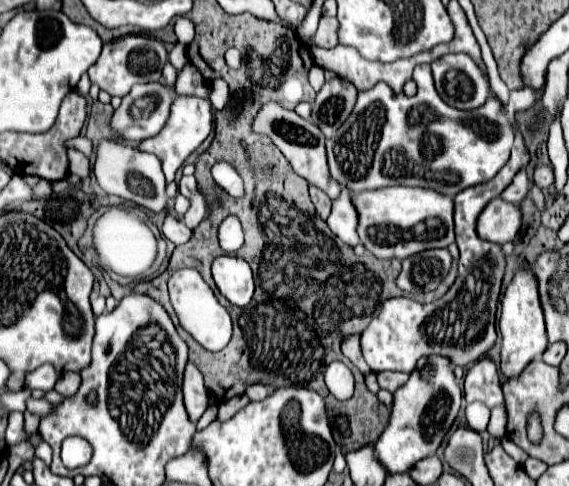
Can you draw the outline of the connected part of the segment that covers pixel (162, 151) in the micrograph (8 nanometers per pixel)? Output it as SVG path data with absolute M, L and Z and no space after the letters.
M178 95L176 101L172 103L172 113L170 119L166 123L166 127L150 139L144 139L138 149L142 151L150 151L154 153L160 161L162 161L162 169L167 184L174 181L174 173L178 171L178 167L202 145L202 141L210 135L212 131L212 121L214 121L214 111L212 111L212 103L210 99L200 99L194 95Z

